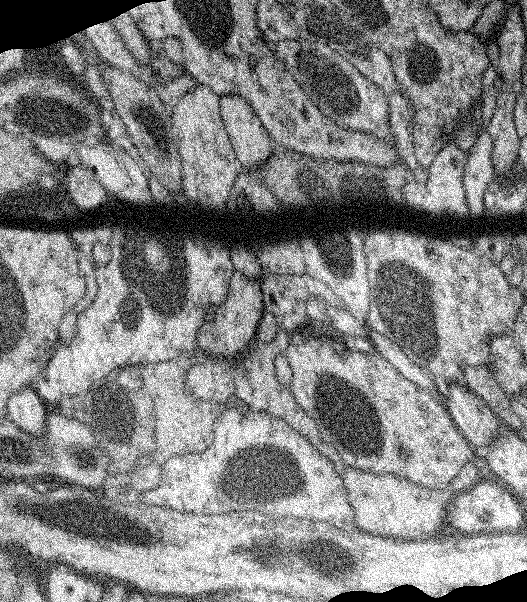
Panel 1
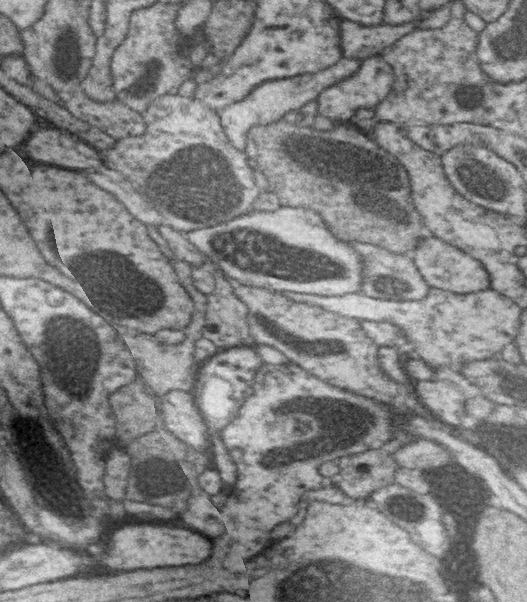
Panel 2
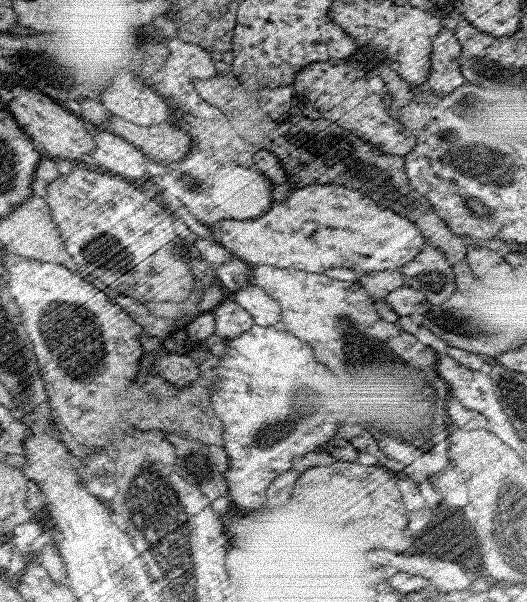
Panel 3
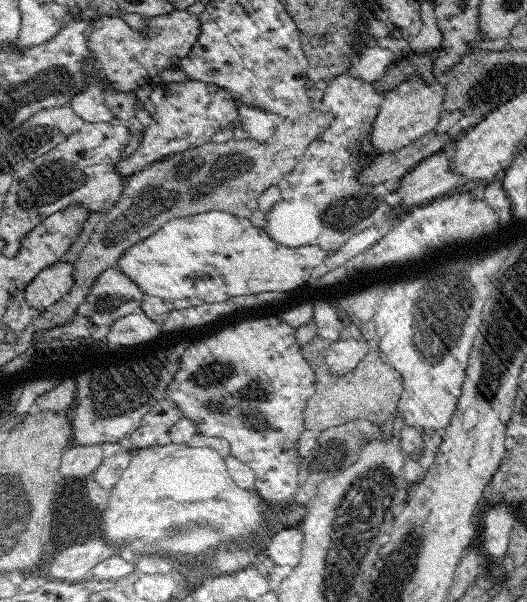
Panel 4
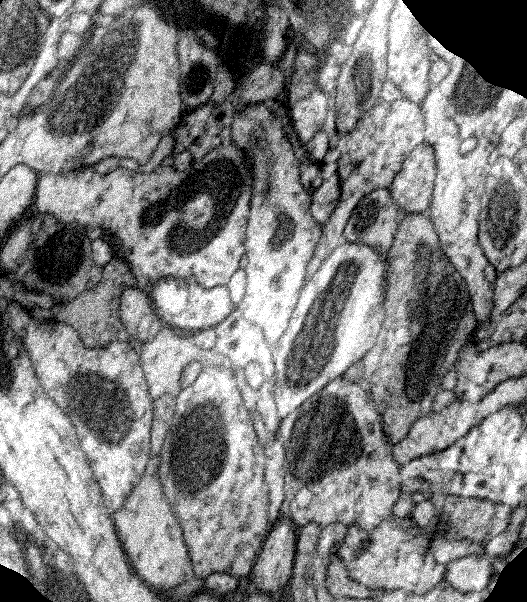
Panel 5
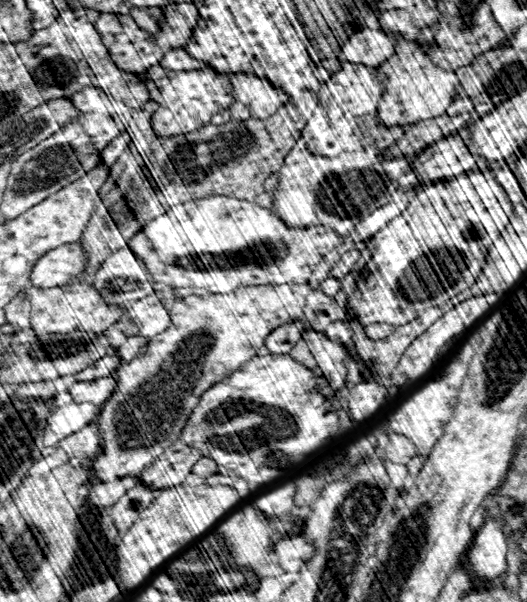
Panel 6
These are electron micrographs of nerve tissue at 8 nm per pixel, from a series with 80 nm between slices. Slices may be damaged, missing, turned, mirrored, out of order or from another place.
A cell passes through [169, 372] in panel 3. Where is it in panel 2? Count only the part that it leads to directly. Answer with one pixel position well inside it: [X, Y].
[180, 417]

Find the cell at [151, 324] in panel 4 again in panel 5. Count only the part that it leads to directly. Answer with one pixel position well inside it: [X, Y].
[323, 201]

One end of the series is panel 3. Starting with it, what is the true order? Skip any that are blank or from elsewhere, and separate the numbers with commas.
3, 4, 6, 1, 5, 2

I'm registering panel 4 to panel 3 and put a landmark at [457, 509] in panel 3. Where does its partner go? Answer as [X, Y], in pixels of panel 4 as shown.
[64, 489]

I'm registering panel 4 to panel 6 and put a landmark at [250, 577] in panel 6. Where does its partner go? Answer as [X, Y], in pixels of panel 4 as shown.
[252, 568]

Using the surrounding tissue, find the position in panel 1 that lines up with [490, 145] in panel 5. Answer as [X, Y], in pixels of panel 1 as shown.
[266, 47]

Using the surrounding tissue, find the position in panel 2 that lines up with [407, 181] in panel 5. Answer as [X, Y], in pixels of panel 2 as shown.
[455, 278]

